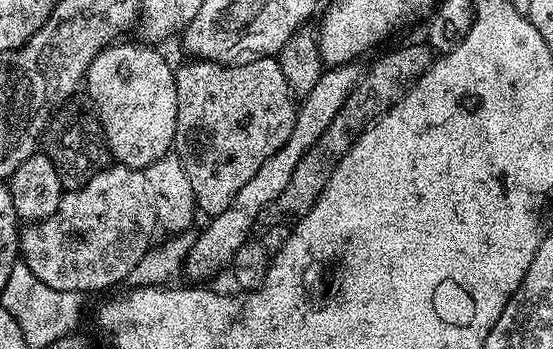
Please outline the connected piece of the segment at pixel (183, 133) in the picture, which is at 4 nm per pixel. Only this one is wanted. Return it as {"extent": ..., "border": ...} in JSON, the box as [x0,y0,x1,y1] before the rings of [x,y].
{"extent":[174,56,298,218],"border":[[[262,56],[245,64],[215,64],[212,60],[195,58],[187,62],[175,69],[178,122],[174,154],[186,170],[186,178],[190,178],[197,209],[211,218],[222,214],[234,202],[234,194],[254,178],[262,162],[288,141],[294,130],[298,104],[286,82],[286,74],[282,74],[279,59]]]}

